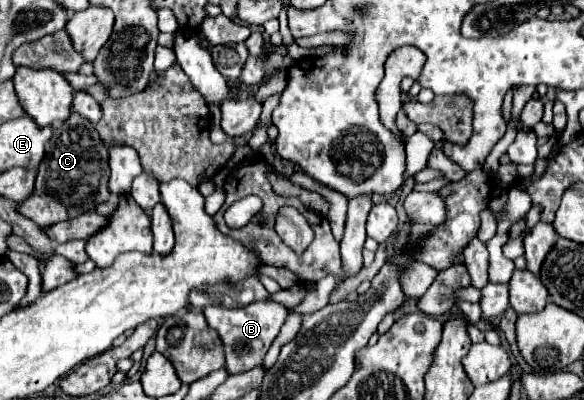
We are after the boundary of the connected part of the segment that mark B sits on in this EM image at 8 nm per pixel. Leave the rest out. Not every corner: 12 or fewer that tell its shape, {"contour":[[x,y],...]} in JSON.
{"contour":[[206,307],[230,375],[262,365],[288,309]]}

